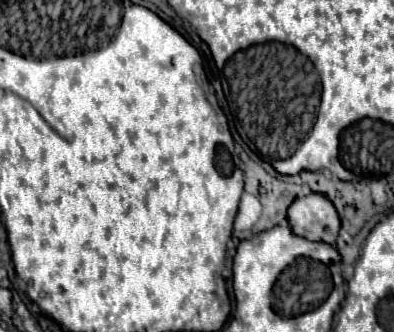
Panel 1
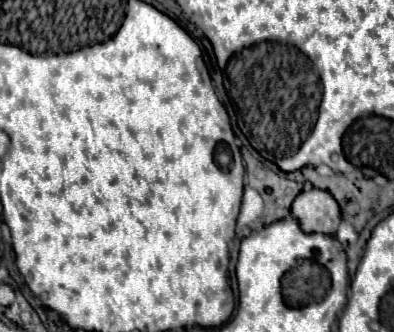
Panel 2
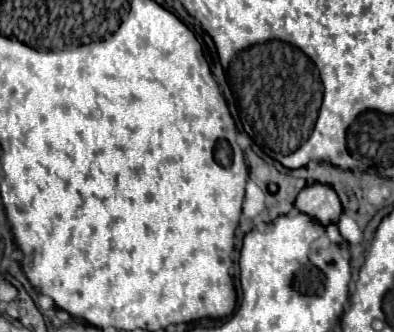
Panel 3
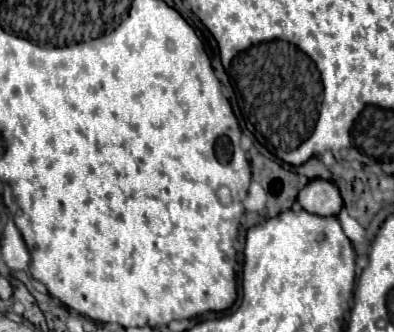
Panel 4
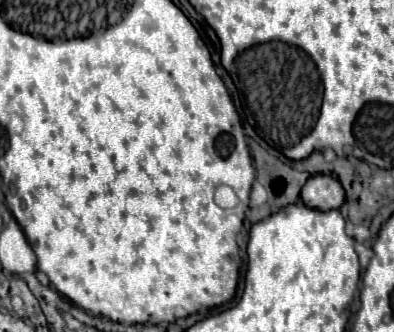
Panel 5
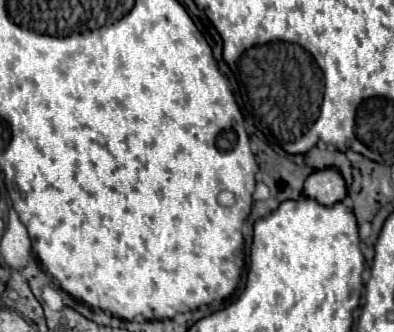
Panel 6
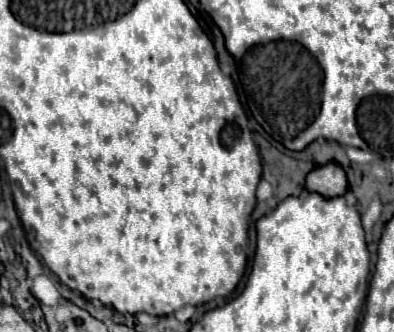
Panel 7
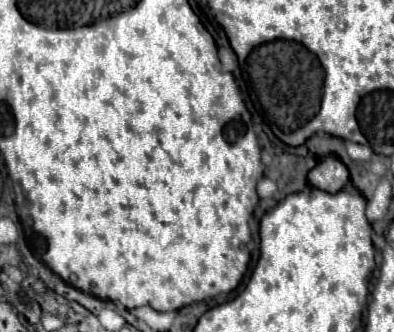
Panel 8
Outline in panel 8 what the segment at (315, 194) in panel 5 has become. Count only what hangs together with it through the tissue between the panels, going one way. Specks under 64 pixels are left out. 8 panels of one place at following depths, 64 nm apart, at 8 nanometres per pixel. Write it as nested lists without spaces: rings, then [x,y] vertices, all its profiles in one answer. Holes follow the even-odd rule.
[[[328,156],[308,172],[308,182],[312,188],[336,194],[348,184],[348,170],[338,158]]]

